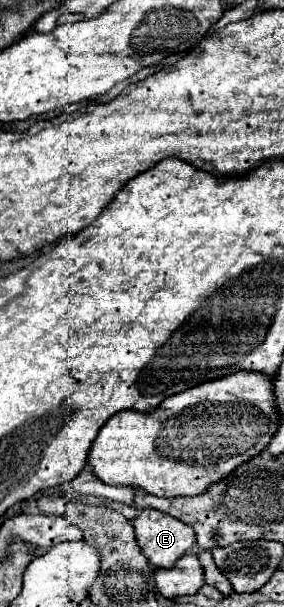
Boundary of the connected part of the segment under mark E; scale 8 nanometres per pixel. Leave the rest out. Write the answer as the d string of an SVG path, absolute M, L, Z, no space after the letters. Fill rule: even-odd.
M157 509L139 511L133 527L137 543L141 543L145 557L155 567L173 567L173 563L195 543L193 527Z

